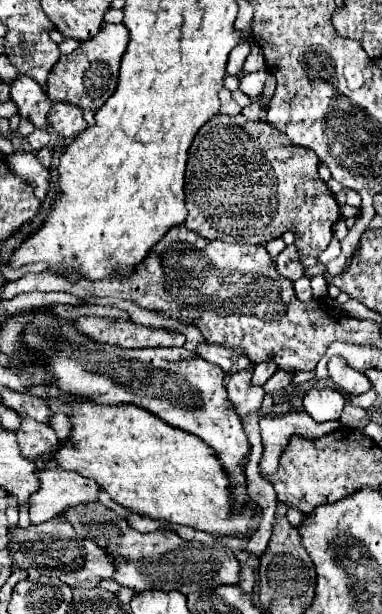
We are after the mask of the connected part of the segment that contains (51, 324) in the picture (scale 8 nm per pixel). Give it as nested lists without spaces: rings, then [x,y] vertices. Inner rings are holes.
[[[32,319],[24,331],[24,343],[48,359],[52,383],[66,395],[80,395],[100,403],[136,403],[172,427],[200,437],[214,449],[230,479],[232,503],[238,507],[248,505],[244,461],[250,453],[250,443],[234,405],[226,397],[226,373],[218,365],[200,357],[172,361],[168,351],[174,349],[120,349],[100,345],[82,337],[68,319]]]

